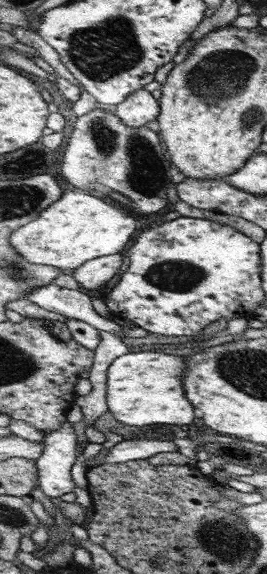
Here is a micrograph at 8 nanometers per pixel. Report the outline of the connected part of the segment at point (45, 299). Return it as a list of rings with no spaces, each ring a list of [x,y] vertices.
[[[52,282],[30,291],[26,299],[50,312],[60,314],[68,319],[76,319],[92,325],[98,330],[120,336],[123,328],[112,318],[104,318],[92,307],[93,295],[76,289],[62,288]]]

